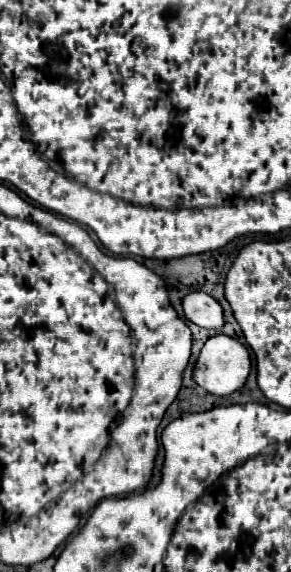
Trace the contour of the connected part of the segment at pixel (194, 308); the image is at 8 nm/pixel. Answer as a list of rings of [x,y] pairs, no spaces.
[[[191,293],[183,299],[185,317],[203,329],[223,327],[223,307],[207,293]]]

